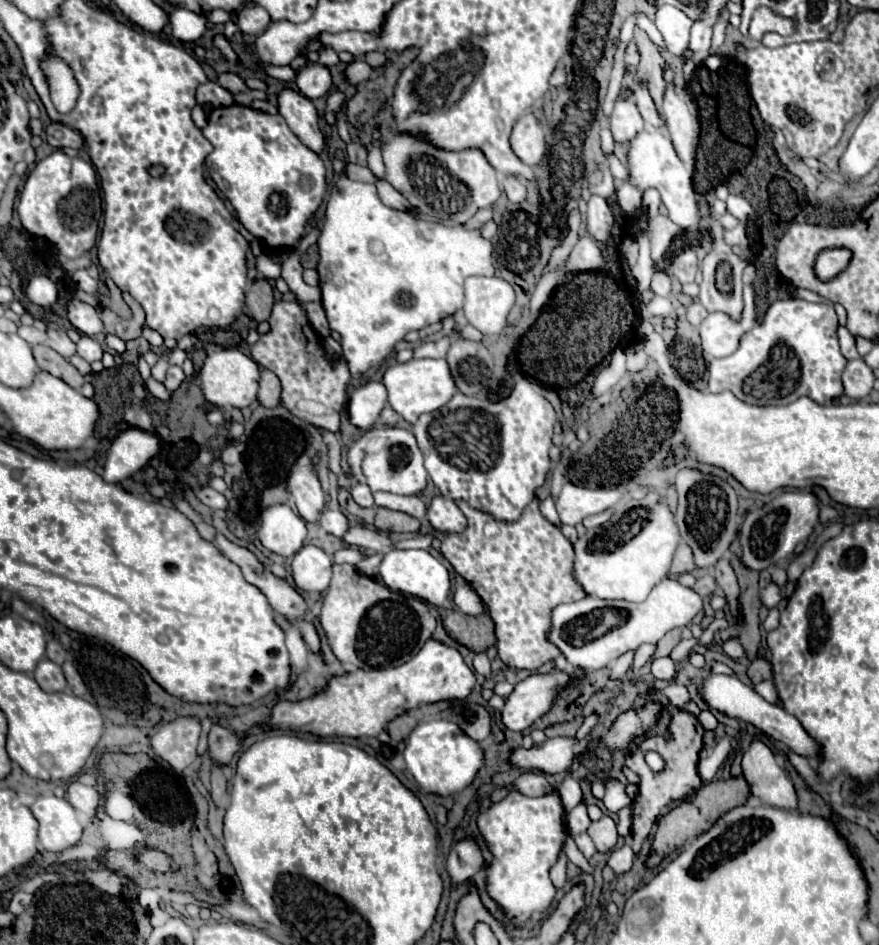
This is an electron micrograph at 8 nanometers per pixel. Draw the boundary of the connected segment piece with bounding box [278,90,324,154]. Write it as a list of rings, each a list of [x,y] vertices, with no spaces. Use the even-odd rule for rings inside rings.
[[[284,90],[278,96],[278,108],[284,120],[288,122],[290,130],[300,138],[300,142],[316,152],[322,154],[324,150],[324,136],[318,128],[318,114],[310,100],[296,94],[294,90]]]

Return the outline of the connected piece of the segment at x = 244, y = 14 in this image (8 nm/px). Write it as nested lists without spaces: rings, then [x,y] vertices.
[[[252,6],[252,8],[242,8],[238,12],[238,26],[244,34],[248,36],[258,36],[262,34],[268,24],[270,24],[270,14],[262,6]]]

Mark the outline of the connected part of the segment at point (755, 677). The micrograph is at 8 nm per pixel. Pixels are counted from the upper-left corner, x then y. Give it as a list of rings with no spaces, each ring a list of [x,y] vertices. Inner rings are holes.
[[[752,660],[748,666],[748,678],[752,680],[752,684],[772,678],[772,670],[770,670],[768,660]]]

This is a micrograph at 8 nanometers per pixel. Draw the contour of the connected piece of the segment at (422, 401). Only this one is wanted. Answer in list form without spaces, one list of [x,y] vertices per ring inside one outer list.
[[[412,358],[410,362],[394,364],[384,372],[382,384],[388,390],[388,404],[410,424],[414,424],[420,414],[438,410],[458,392],[458,388],[454,388],[454,380],[450,376],[446,360],[416,360],[416,358]]]

